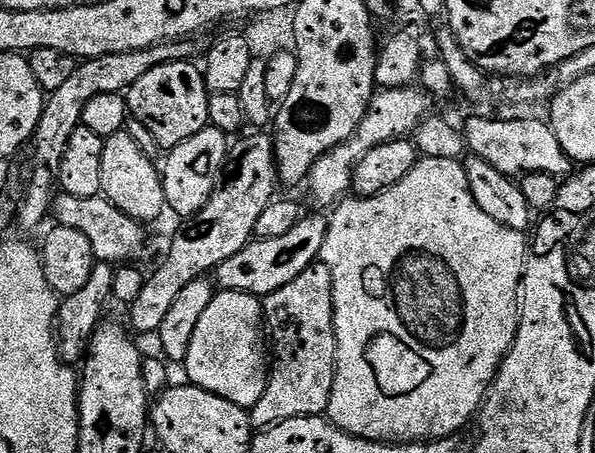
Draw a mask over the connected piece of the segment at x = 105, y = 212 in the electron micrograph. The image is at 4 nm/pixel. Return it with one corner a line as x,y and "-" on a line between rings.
65,193
55,194
52,215
57,226
68,229
80,229
88,241
92,241
92,253
95,260
113,265
126,265
146,251
146,231
143,224
136,222
128,213
120,213
104,197
72,197

